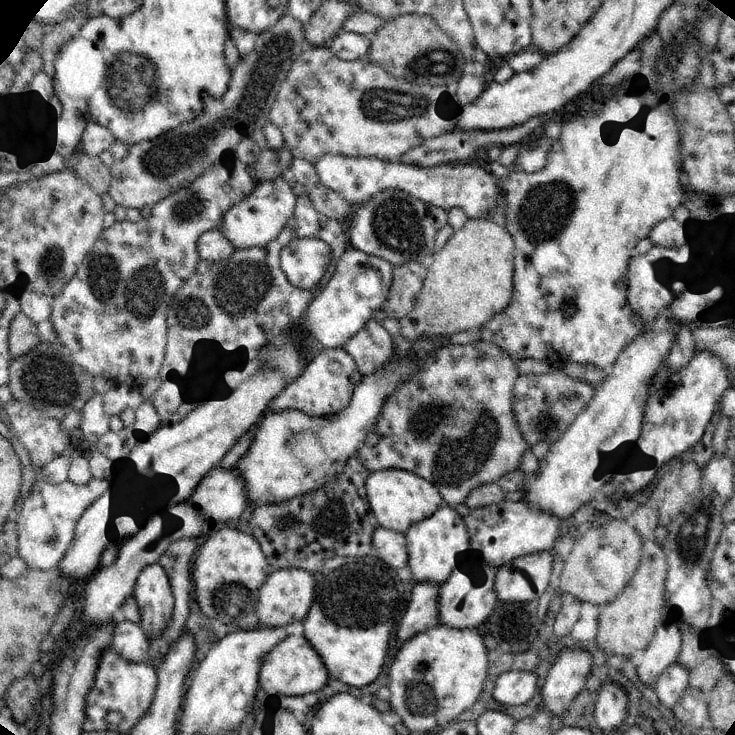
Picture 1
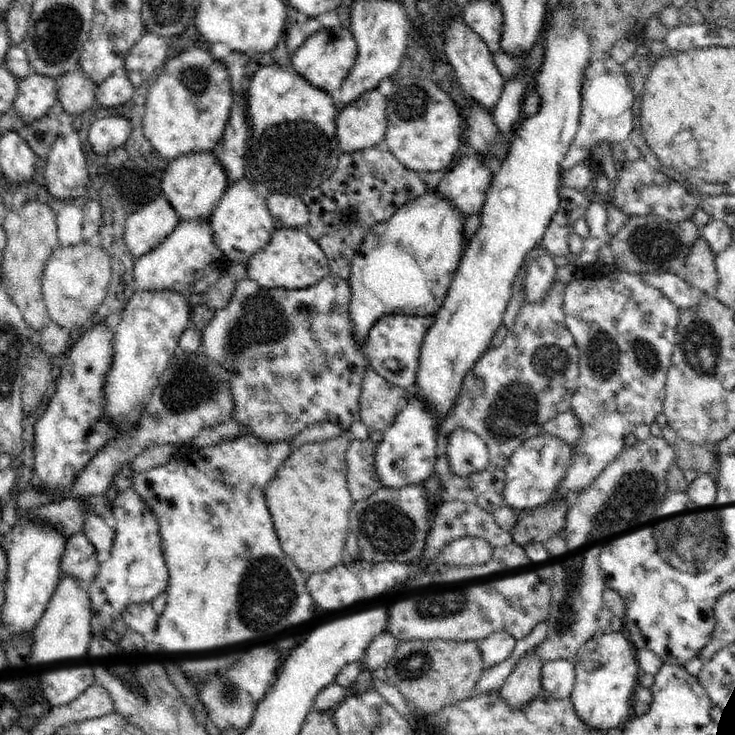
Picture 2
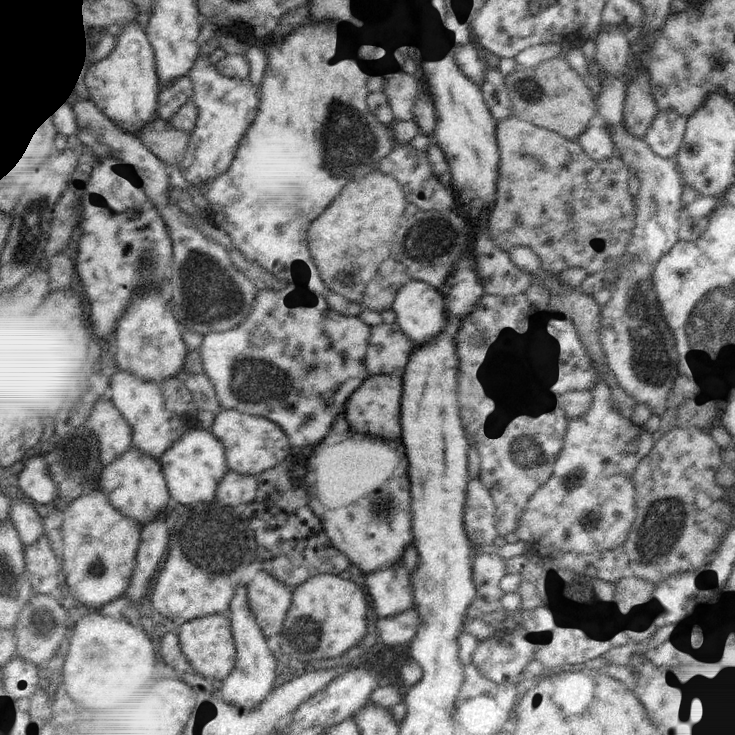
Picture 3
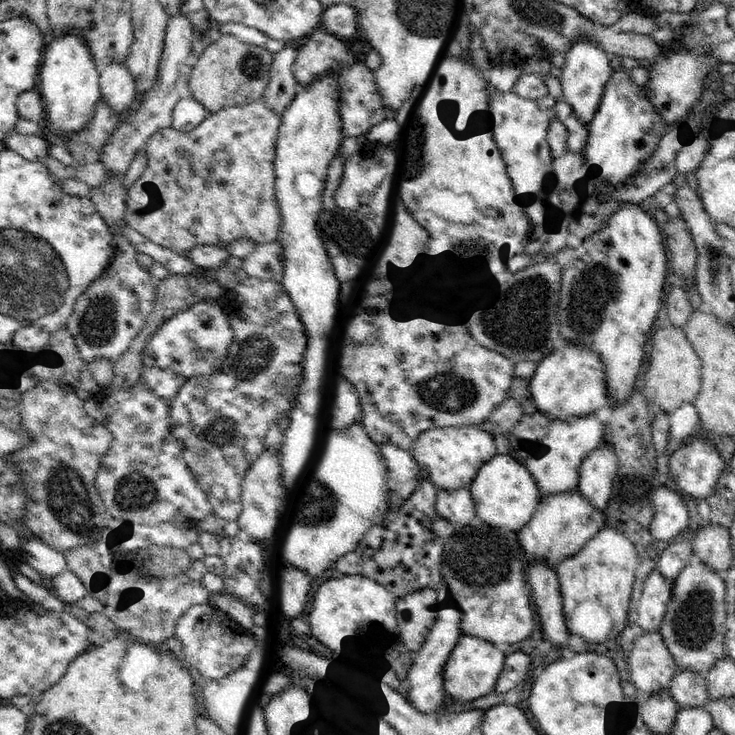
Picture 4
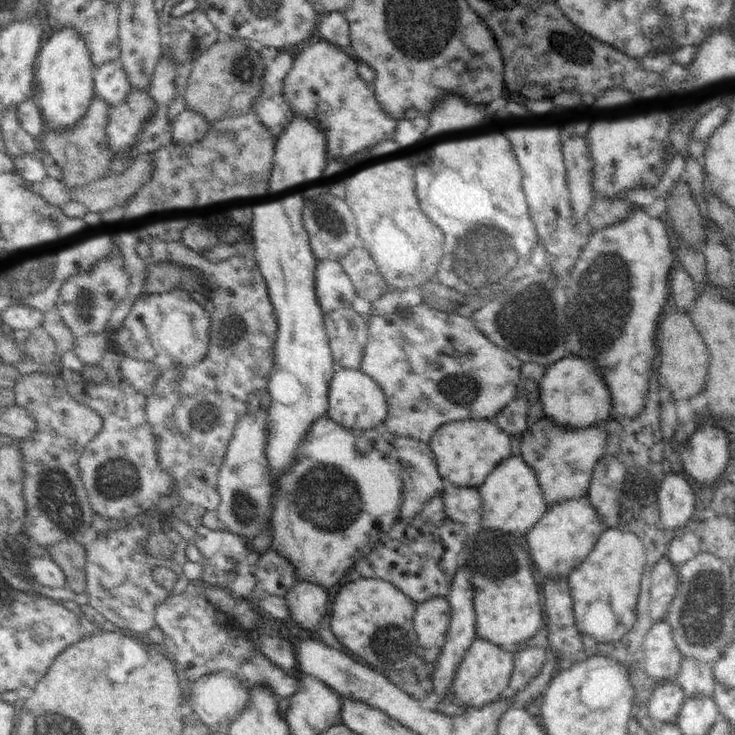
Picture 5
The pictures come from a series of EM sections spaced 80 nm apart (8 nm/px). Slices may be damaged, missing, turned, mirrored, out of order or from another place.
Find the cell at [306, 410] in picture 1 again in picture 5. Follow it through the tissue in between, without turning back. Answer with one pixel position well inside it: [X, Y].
[355, 401]

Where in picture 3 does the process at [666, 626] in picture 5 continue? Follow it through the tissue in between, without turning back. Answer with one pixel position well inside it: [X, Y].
[40, 627]

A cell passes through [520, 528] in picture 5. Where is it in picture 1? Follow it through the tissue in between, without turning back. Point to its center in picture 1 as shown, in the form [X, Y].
[437, 546]

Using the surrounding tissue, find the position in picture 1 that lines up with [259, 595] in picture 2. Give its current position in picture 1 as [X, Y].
[549, 216]

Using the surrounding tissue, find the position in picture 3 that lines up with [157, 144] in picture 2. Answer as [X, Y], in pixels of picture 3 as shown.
[85, 498]

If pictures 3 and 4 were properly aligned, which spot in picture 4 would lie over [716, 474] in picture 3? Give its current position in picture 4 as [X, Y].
[15, 425]

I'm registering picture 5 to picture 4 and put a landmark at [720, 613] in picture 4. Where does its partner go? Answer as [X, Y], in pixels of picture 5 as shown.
[726, 609]

